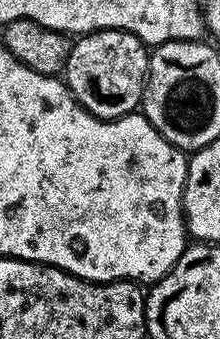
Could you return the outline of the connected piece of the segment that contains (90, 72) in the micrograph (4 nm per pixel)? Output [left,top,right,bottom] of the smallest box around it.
[62,29,149,121]

